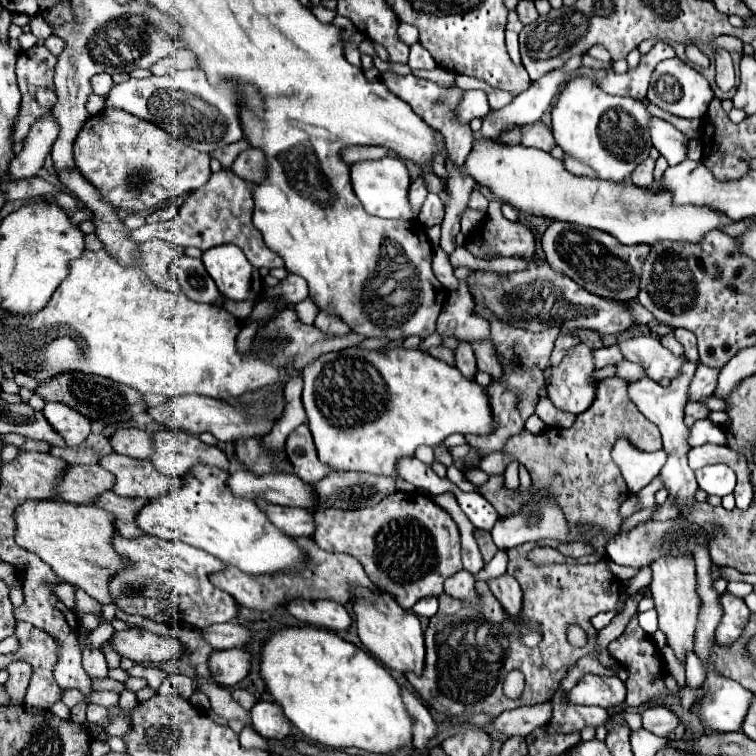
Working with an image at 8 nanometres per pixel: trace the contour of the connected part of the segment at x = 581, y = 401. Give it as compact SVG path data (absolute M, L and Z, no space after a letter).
M577 344L559 366L545 370L547 396L557 410L577 416L591 406L595 398L595 380L591 376L593 370L591 348L585 344Z

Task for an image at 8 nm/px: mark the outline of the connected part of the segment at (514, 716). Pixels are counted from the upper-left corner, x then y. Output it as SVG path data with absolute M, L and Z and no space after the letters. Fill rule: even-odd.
M543 702L543 704L535 704L535 706L521 706L515 710L505 710L503 714L497 716L497 722L491 726L489 732L503 730L505 734L511 734L511 736L527 736L535 728L547 726L551 720L551 712L553 712L551 702Z

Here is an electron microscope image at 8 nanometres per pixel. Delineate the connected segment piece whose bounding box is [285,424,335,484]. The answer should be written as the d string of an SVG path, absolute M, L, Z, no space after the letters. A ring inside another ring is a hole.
M301 424L289 438L285 444L289 462L295 468L295 474L299 478L303 478L307 484L317 484L319 480L323 480L327 474L335 472L331 466L323 464L317 458L317 450L313 444L313 436L309 432L309 428L305 424Z

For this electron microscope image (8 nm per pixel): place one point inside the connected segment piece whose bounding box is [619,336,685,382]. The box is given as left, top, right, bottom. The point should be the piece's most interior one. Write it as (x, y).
(659, 363)

